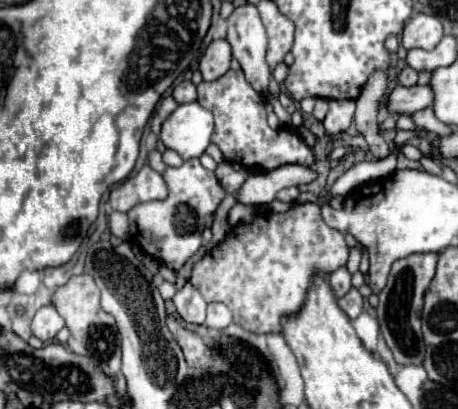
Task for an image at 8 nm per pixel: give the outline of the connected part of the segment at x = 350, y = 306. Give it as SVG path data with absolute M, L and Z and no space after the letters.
M351 289L351 291L349 291L343 299L339 299L337 303L339 303L339 307L347 313L349 319L355 319L355 317L363 311L363 297L361 297L361 293L359 293L357 289Z

